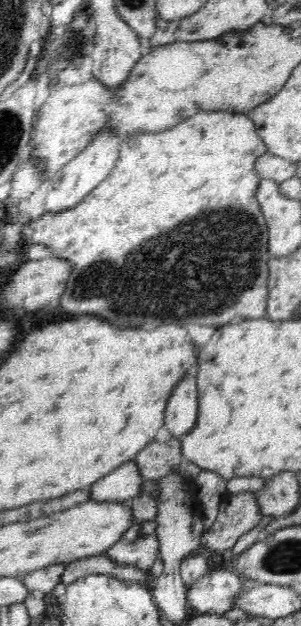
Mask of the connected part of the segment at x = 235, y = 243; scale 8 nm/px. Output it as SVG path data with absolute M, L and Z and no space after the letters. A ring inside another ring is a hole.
M212 111L212 113L198 113L198 115L193 115L190 119L185 119L181 121L179 125L176 125L174 128L171 128L169 131L156 132L154 134L143 133L143 134L131 134L130 136L124 136L122 138L122 143L120 147L119 159L115 164L115 167L111 172L106 176L106 179L103 179L88 195L85 199L74 208L71 208L69 211L51 213L44 213L37 220L30 219L26 223L26 228L24 229L24 235L22 237L22 242L24 245L32 245L32 243L42 243L47 248L50 248L50 252L58 258L64 258L72 264L72 271L70 271L70 277L64 285L64 293L62 297L56 301L56 306L60 307L60 311L68 311L68 313L94 313L94 315L100 315L104 319L108 319L110 323L118 325L118 327L140 327L140 325L160 325L162 321L166 323L180 323L180 325L188 325L188 323L200 323L200 325L222 325L230 324L237 318L243 318L248 320L264 318L266 314L266 299L268 295L268 289L266 289L266 283L268 283L268 261L271 258L268 255L268 226L266 226L266 218L262 214L261 209L256 196L256 187L260 183L261 179L258 176L258 172L254 170L254 163L256 159L262 154L268 154L266 150L266 144L263 144L260 135L258 135L255 123L250 120L248 113L243 112L225 112L225 111Z

